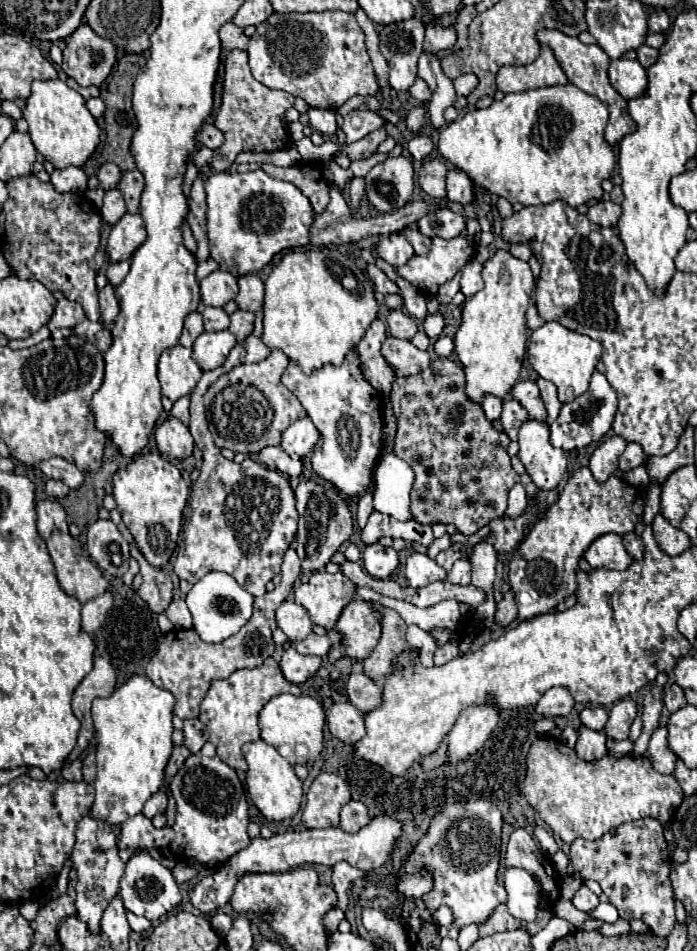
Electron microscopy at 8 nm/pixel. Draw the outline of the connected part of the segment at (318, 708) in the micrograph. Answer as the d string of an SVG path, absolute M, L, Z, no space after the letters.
M280 694L268 700L260 712L260 732L262 740L274 746L280 756L290 764L308 764L322 752L322 730L324 730L324 708L312 696L292 696Z

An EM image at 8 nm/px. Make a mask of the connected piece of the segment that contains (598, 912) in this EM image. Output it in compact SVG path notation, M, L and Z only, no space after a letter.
M600 902L590 914L598 920L604 920L604 922L616 922L618 920L618 912L610 902Z

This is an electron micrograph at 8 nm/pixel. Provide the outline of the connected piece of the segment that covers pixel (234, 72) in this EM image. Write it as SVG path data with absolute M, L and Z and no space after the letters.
M230 50L224 60L222 80L222 104L214 118L214 126L224 132L224 144L214 150L212 168L226 172L240 152L276 152L284 150L290 142L290 134L284 122L284 112L294 106L294 96L270 90L256 82L248 70L248 56L244 50Z

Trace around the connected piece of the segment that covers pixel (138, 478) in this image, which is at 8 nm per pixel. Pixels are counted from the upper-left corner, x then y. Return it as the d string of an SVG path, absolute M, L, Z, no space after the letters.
M140 454L124 470L114 474L114 500L122 514L122 522L134 536L144 558L162 568L178 542L178 532L182 526L182 512L190 494L190 482L182 478L180 470L164 460L160 454Z

